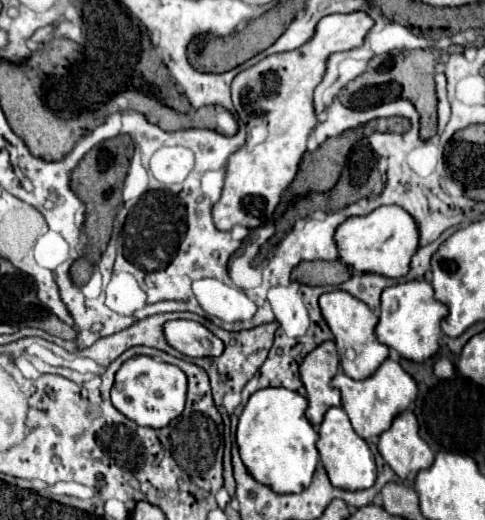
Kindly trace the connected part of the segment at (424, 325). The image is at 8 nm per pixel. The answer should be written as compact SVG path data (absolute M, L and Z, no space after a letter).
M412 280L396 284L382 294L382 312L376 326L376 336L388 348L394 348L400 356L424 362L436 354L440 346L440 322L448 314L448 308L434 298L434 288L426 280Z

